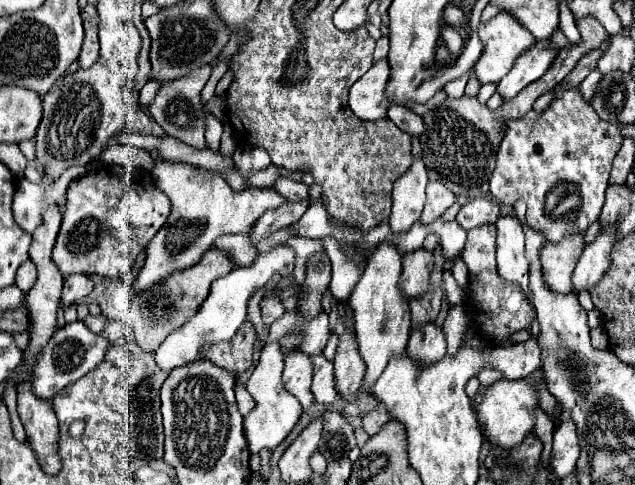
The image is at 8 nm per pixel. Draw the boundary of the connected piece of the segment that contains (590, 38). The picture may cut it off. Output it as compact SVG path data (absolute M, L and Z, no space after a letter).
M590 16L578 18L576 28L582 34L582 44L580 46L568 44L566 48L562 48L542 78L528 84L522 92L518 92L516 98L502 102L502 106L498 110L490 110L486 104L480 104L478 98L462 96L456 100L446 98L440 106L426 112L422 116L424 132L420 134L422 160L424 160L426 168L432 168L440 176L444 176L446 180L460 184L460 186L466 186L466 188L482 186L484 182L488 182L494 172L494 166L496 166L496 154L498 154L500 140L504 138L504 132L506 132L506 122L512 118L520 118L520 116L524 116L524 112L532 110L532 104L536 102L536 98L550 92L558 82L562 82L570 74L570 70L576 66L576 62L586 52L598 48L600 42L608 36L604 26L596 18L590 18Z

